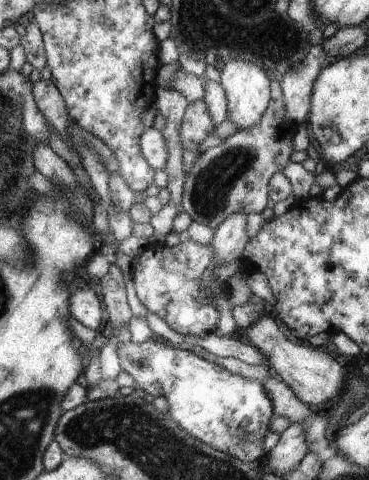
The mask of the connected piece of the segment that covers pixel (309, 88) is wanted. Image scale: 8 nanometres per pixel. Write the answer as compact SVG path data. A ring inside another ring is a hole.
M312 45L302 63L295 63L287 69L280 83L283 86L285 107L293 123L307 122L317 75L341 57L343 55L329 57L321 45Z

